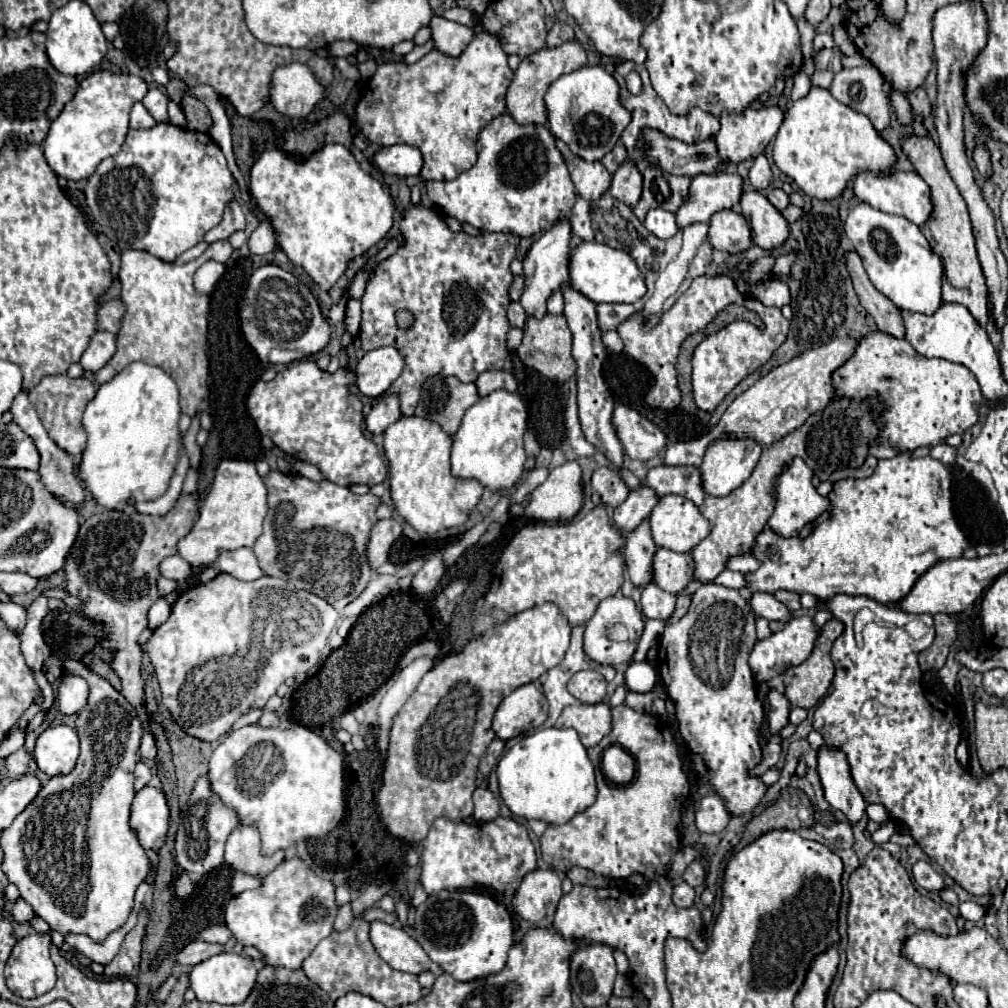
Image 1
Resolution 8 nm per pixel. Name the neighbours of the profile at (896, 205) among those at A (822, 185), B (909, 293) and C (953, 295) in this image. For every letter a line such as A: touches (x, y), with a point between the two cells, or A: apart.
A: touches (871, 170)
B: touches (890, 213)
C: touches (930, 195)

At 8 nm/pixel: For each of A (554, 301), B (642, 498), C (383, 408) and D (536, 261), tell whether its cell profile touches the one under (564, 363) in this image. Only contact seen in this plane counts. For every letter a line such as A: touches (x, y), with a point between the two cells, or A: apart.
A: touches (554, 313)
B: apart
C: apart
D: touches (537, 317)

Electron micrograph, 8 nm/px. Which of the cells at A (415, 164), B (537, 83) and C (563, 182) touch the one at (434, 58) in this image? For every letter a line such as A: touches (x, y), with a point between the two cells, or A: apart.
A: touches (413, 146)
B: touches (507, 91)
C: touches (476, 156)

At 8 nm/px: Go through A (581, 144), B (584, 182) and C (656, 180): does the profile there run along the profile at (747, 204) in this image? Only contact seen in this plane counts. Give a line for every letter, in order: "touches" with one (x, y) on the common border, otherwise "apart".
A: apart
B: apart
C: apart

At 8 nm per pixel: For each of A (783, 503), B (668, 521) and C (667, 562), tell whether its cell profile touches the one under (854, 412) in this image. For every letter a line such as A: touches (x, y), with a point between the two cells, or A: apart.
A: touches (777, 481)
B: touches (709, 531)
C: touches (693, 565)

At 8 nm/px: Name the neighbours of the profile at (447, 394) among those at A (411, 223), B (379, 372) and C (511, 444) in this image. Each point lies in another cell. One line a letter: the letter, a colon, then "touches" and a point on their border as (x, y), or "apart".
A: touches (439, 375)
B: apart
C: touches (464, 414)

